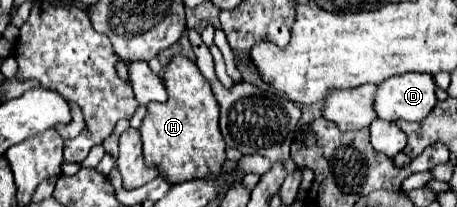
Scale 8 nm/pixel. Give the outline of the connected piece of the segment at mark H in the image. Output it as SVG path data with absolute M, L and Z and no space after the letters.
M182 54L170 58L168 66L162 68L160 78L166 86L168 100L164 104L150 102L140 128L146 164L156 164L172 184L222 172L226 144L218 128L218 104L210 82L202 76L198 66Z

